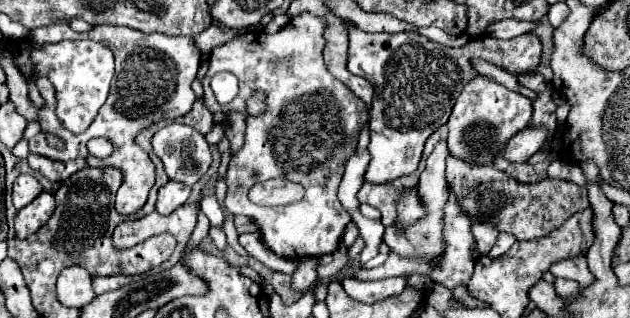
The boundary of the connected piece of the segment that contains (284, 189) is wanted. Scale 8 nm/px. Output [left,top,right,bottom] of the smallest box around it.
[250,179,304,205]

